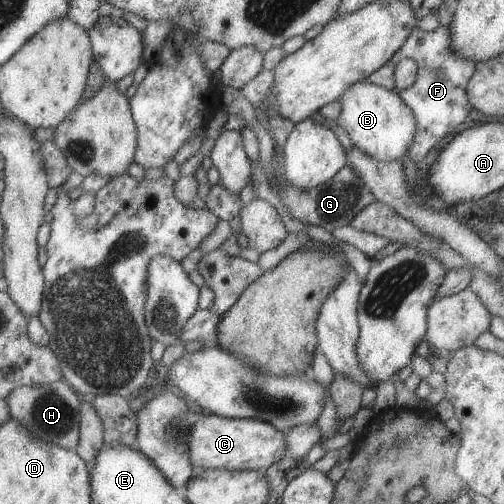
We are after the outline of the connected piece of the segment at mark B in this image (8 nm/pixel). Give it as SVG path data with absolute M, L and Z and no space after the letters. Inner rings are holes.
M365 78L347 86L337 100L340 113L334 123L343 128L353 145L368 157L381 162L405 161L416 122L396 90L374 85Z

